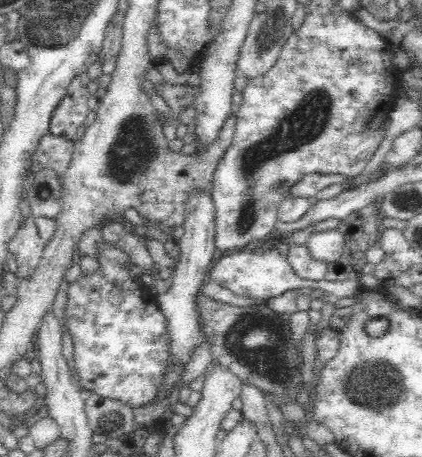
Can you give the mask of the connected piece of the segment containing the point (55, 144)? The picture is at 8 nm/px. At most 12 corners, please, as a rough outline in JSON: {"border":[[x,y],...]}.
{"border":[[48,133],[39,141],[34,160],[63,177],[72,141]]}

